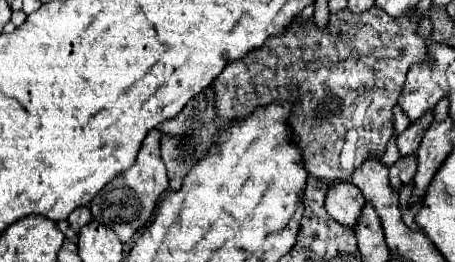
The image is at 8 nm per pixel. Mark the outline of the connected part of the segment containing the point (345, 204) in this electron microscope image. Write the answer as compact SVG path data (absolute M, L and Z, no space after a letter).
M350 182L330 184L330 194L326 194L326 210L338 224L356 228L364 204L366 200L362 198L362 192L354 184Z

